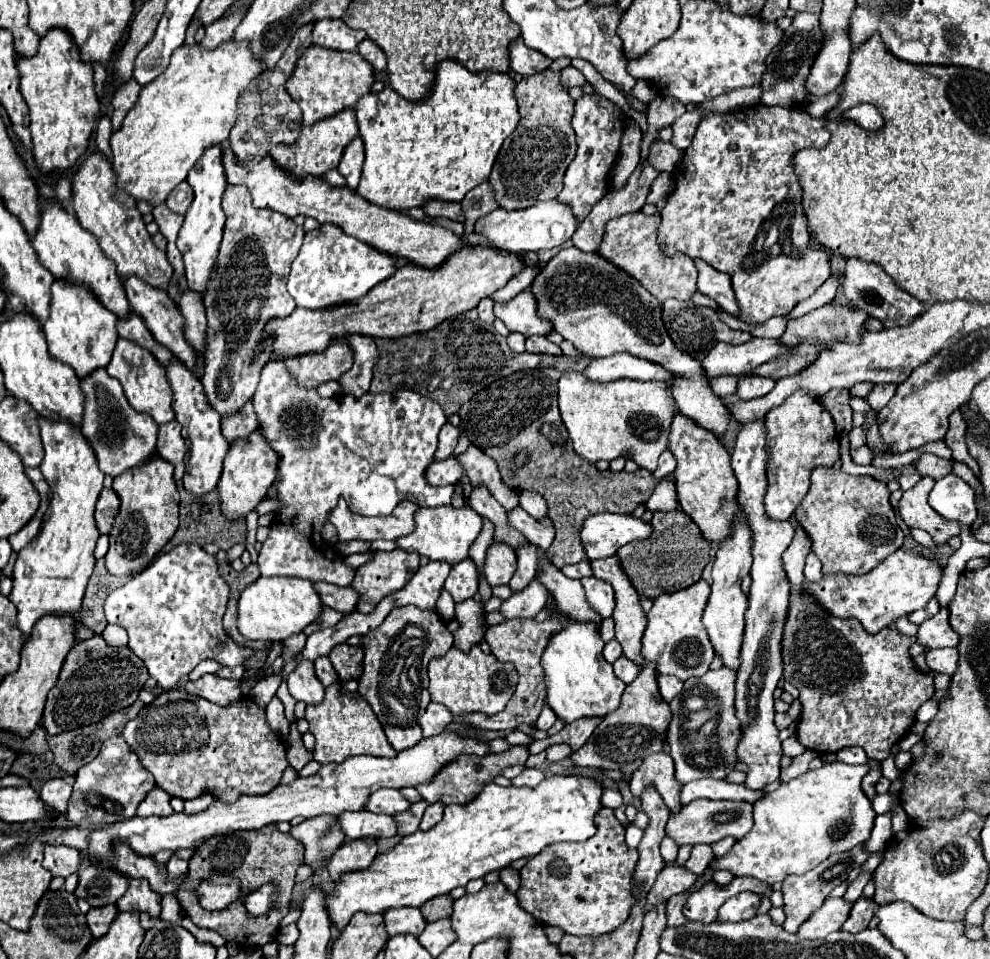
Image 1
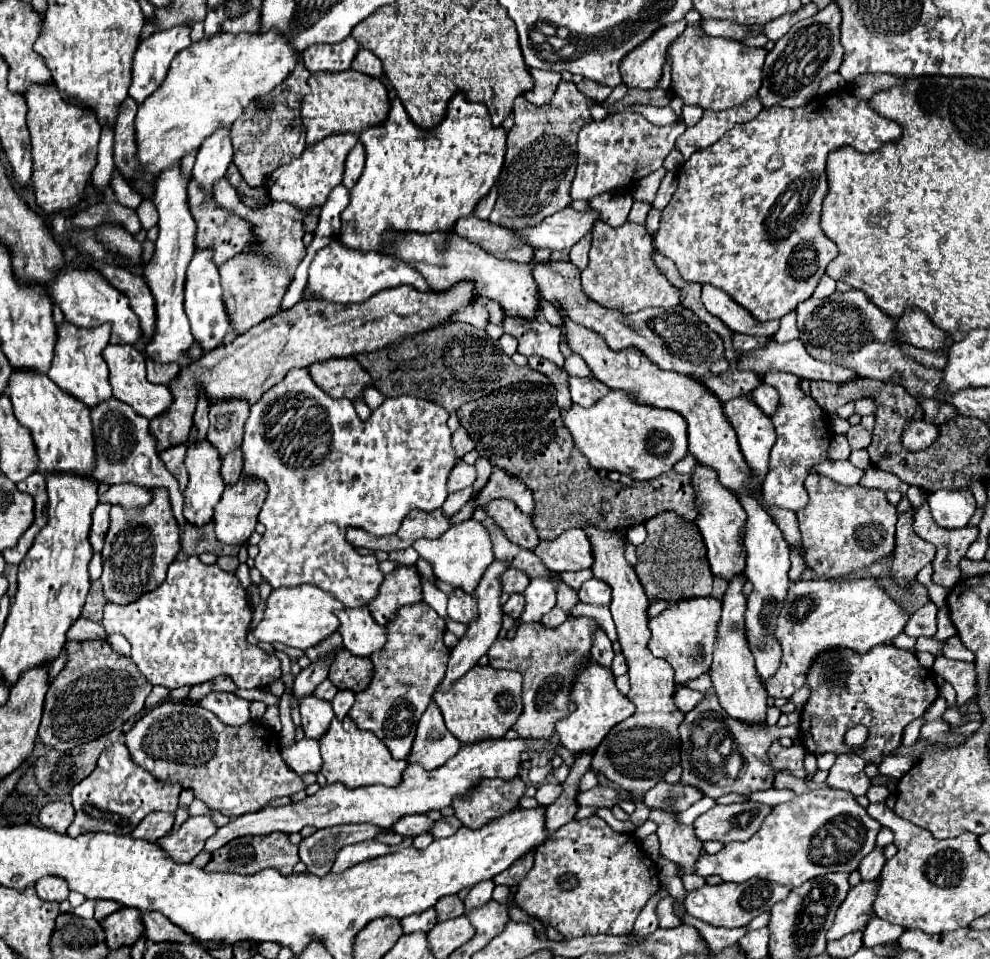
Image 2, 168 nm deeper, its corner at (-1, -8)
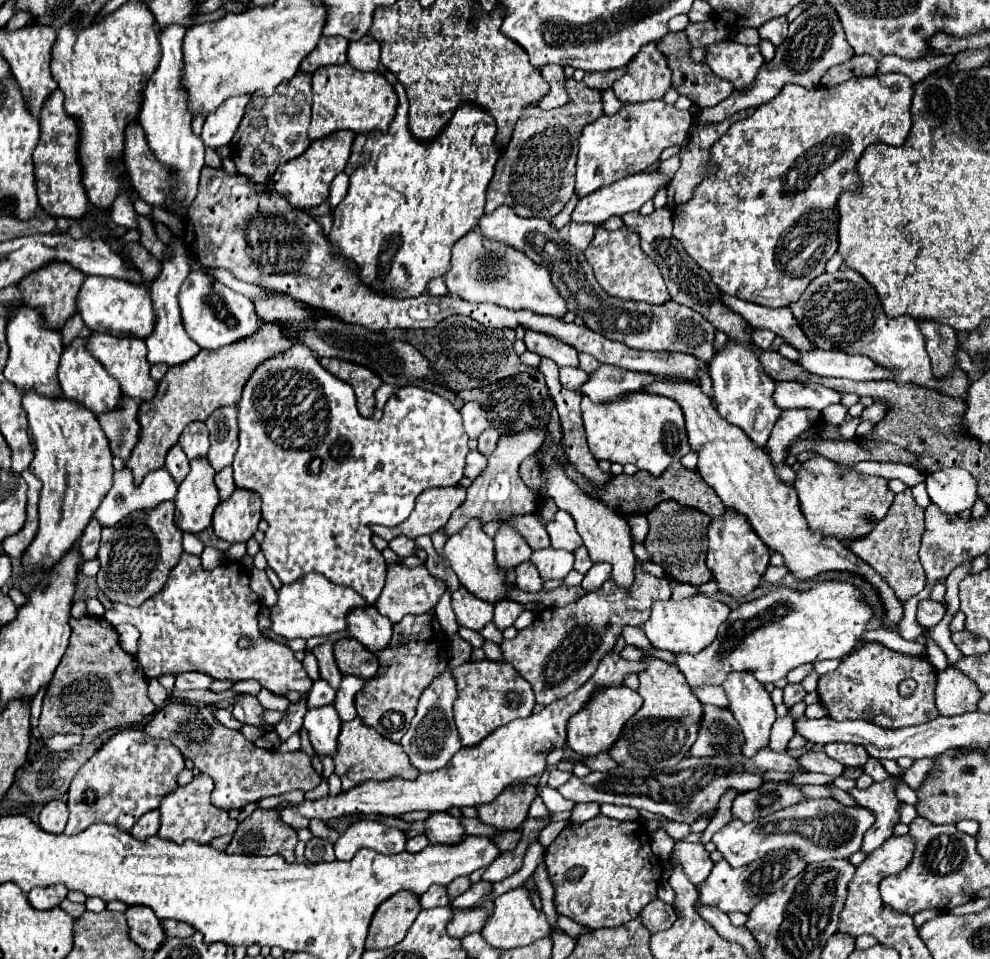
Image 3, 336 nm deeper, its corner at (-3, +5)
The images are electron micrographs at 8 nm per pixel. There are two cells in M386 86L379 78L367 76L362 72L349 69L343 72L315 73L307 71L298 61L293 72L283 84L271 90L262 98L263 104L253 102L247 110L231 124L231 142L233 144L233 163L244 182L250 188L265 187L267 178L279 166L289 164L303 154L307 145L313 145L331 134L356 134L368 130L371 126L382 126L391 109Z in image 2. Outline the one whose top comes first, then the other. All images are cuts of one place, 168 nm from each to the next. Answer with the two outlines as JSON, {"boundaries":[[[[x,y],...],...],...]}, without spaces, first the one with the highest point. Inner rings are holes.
{"boundaries":[[[[298,61],[286,81],[265,94],[263,104],[257,106],[256,102],[251,103],[236,123],[231,124],[233,163],[248,187],[265,187],[267,178],[270,178],[274,170],[289,164],[306,149],[301,109],[303,98],[309,93],[310,76],[311,72]]],[[[349,69],[343,72],[315,73],[309,80],[309,93],[302,101],[302,123],[307,145],[313,145],[331,134],[356,134],[371,126],[382,126],[391,109],[386,86],[379,78]]]]}

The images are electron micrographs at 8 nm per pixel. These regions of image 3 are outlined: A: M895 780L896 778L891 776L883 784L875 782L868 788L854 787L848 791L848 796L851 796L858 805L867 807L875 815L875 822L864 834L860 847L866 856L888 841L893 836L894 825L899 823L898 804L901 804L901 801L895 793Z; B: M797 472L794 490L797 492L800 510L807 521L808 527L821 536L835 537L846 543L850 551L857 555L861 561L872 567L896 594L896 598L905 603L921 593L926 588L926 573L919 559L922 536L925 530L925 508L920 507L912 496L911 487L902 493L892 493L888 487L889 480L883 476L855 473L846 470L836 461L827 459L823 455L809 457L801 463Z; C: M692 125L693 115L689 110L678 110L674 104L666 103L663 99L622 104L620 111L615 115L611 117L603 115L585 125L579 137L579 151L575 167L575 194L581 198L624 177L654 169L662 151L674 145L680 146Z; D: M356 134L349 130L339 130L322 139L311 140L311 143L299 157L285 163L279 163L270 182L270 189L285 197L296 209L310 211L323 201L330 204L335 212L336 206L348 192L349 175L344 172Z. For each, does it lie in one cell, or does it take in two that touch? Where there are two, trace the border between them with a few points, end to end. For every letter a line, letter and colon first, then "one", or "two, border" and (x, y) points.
A: one
B: two, border (895, 494), (883, 518), (865, 536), (860, 539), (852, 539), (846, 543)
C: one
D: two, border (343, 172), (341, 171), (329, 184), (327, 200)

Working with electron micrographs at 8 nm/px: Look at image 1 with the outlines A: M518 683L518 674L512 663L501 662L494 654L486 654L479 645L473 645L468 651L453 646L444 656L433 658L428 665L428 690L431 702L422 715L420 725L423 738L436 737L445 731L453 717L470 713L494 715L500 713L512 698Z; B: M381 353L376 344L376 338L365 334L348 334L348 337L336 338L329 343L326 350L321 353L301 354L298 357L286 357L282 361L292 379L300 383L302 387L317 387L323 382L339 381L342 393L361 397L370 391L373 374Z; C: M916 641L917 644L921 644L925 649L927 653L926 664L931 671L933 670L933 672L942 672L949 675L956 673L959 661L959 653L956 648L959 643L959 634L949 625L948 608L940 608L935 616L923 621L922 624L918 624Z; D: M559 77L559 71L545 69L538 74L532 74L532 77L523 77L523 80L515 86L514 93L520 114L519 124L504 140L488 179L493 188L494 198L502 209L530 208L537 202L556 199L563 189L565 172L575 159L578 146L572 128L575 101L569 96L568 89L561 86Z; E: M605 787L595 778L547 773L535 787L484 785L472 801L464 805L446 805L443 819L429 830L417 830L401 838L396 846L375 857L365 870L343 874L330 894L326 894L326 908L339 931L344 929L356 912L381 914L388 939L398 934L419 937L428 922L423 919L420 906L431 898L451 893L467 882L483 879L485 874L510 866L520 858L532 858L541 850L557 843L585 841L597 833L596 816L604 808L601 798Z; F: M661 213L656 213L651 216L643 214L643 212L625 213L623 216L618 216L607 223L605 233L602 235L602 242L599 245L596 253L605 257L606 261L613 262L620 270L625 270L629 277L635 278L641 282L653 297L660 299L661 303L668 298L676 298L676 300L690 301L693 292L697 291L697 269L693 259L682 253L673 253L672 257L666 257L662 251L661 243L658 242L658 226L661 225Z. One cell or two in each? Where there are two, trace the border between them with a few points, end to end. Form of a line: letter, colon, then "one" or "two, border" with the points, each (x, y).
A: two, border (431, 701), (443, 704), (453, 716)
B: two, border (345, 338), (352, 354), (352, 363), (338, 380)
C: two, border (955, 647), (945, 646), (926, 651)
D: one
E: two, border (419, 909), (400, 906), (387, 908), (381, 914)
F: one

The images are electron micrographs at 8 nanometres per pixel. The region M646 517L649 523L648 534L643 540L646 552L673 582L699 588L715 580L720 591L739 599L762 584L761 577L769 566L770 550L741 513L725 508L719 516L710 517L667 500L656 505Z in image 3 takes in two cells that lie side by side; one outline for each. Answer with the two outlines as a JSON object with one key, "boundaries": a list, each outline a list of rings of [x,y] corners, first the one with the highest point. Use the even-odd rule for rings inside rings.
{"boundaries":[[[[674,500],[661,501],[646,514],[649,523],[648,534],[643,540],[650,560],[660,565],[673,582],[685,583],[699,588],[713,580],[713,574],[706,564],[708,548],[708,529],[711,517],[684,507]]],[[[725,508],[719,516],[711,517],[707,536],[706,564],[720,591],[743,599],[762,584],[761,577],[769,566],[770,550],[744,515]]]]}

